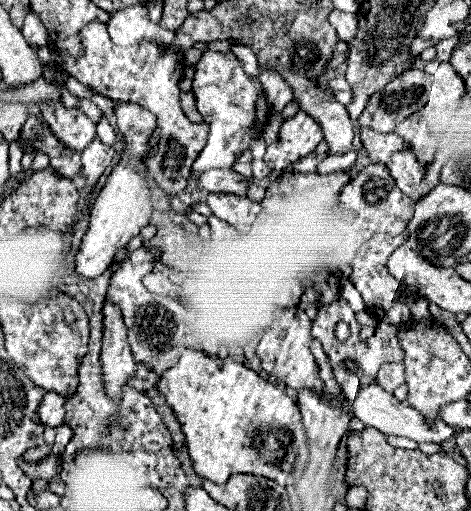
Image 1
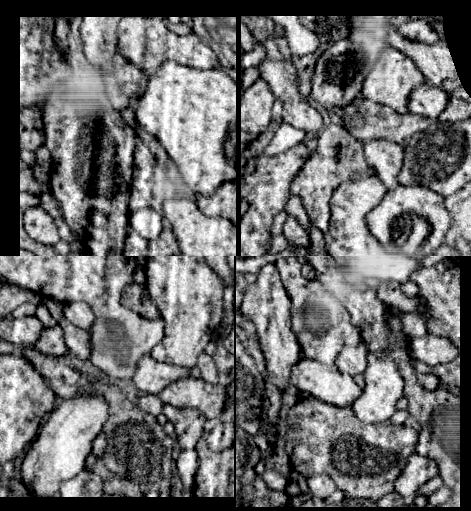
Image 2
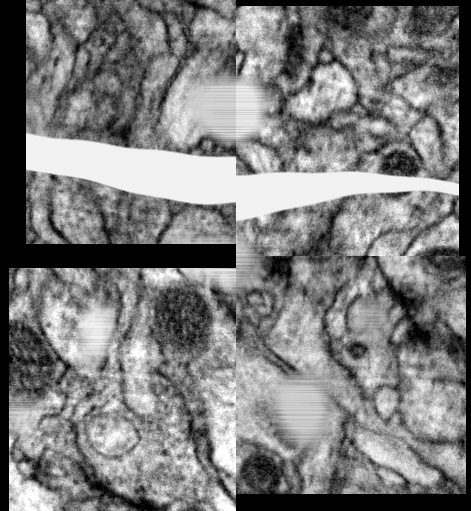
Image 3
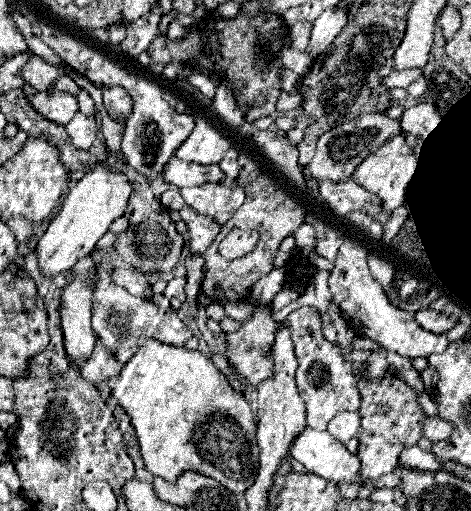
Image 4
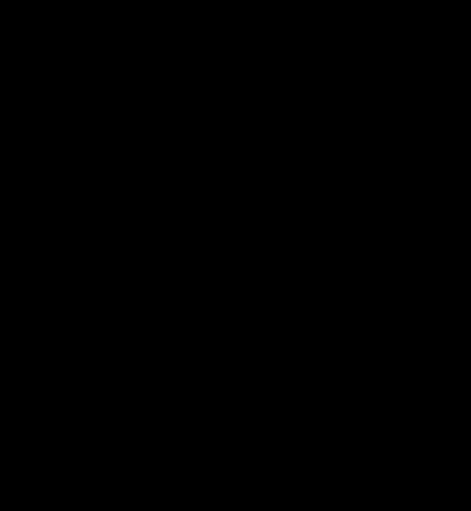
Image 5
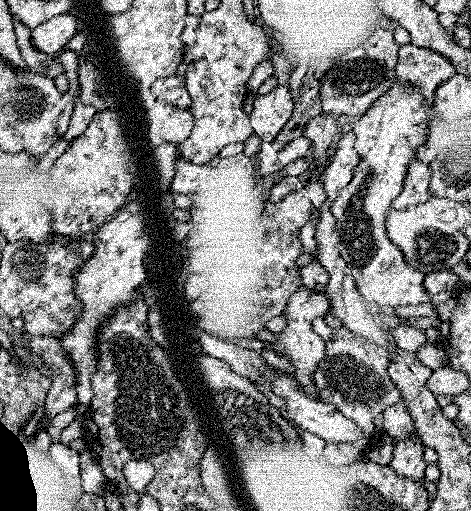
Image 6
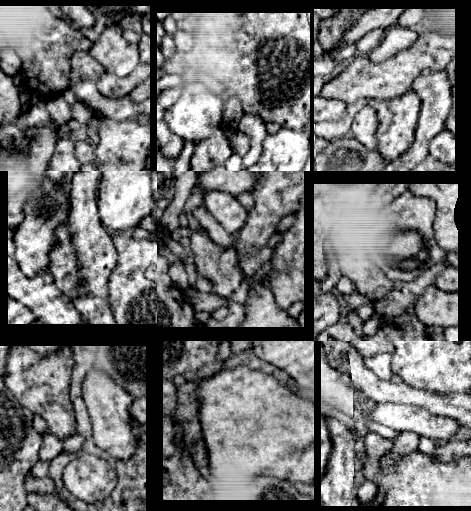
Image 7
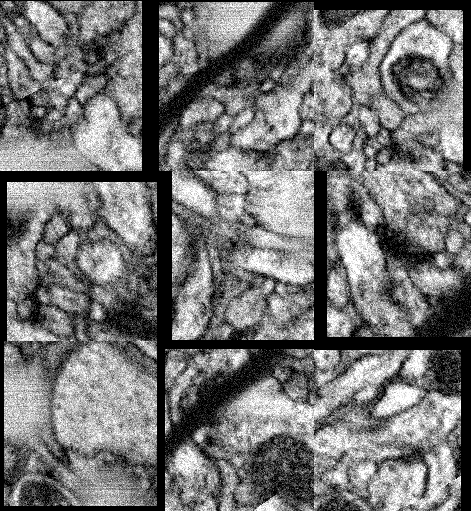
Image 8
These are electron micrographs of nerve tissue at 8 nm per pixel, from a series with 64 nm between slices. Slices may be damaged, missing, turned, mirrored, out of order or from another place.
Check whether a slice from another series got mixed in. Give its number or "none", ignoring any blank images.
none

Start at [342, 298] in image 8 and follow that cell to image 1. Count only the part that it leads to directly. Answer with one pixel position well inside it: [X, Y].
[39, 90]

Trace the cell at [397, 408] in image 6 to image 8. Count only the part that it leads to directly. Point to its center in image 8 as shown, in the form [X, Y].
[230, 207]

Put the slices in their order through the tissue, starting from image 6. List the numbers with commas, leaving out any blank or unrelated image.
6, 2, 4, 1, 3, 7, 8

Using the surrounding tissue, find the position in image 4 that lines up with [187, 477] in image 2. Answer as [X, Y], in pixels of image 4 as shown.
[197, 273]

